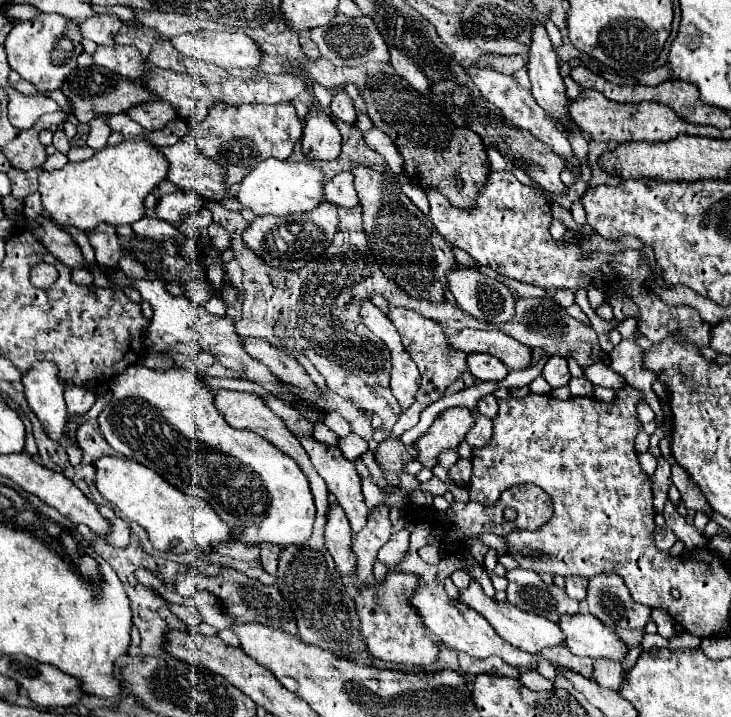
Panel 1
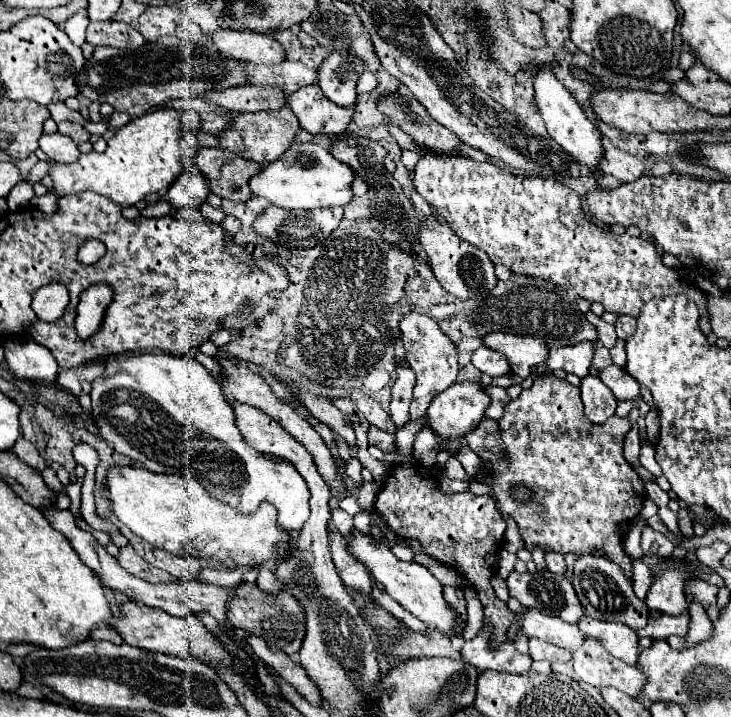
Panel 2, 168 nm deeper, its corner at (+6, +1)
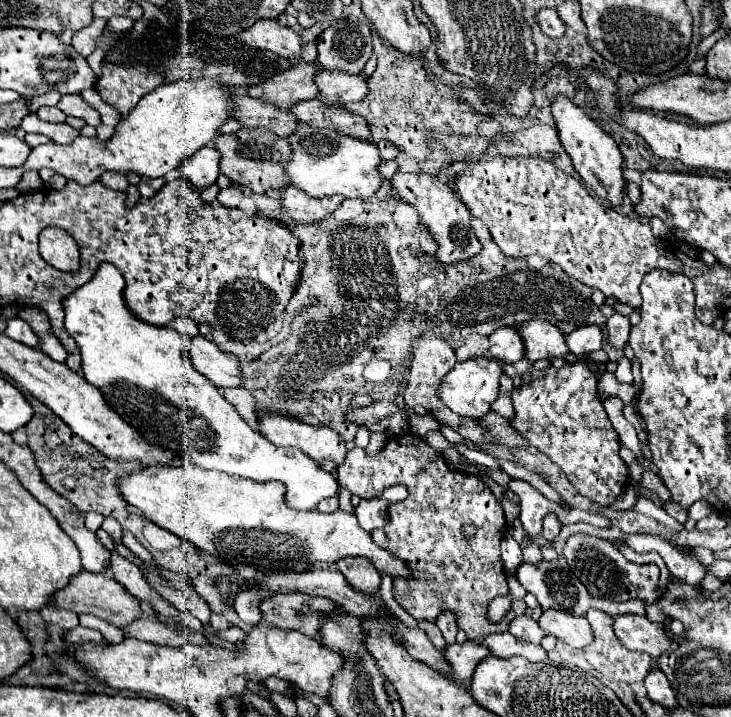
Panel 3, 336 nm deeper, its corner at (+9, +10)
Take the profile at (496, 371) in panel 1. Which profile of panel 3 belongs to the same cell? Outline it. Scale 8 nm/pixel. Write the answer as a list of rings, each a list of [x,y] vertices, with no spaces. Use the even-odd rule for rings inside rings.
[[[513,327],[497,329],[489,335],[489,357],[501,363],[515,363],[523,357],[523,341]]]

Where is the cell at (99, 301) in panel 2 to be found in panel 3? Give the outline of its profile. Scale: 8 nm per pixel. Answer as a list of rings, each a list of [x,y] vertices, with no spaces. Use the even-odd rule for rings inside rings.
[[[101,263],[95,271],[93,279],[71,293],[65,301],[65,327],[69,335],[77,341],[81,357],[83,357],[83,375],[87,383],[95,385],[107,405],[123,417],[131,427],[135,427],[151,445],[169,449],[177,457],[187,459],[195,467],[201,469],[217,469],[227,475],[249,477],[255,481],[281,481],[287,489],[285,503],[291,509],[309,511],[321,499],[335,497],[339,485],[331,473],[323,473],[315,461],[311,461],[305,453],[299,453],[295,447],[275,447],[265,437],[261,437],[255,429],[251,429],[239,411],[219,393],[219,389],[207,381],[187,357],[189,341],[177,333],[175,329],[151,327],[133,317],[133,313],[123,305],[123,287],[125,281],[119,269],[111,263]]]

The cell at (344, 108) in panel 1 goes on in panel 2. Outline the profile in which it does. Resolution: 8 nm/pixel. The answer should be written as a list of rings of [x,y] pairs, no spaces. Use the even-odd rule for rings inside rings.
[[[332,52],[318,68],[318,84],[328,100],[338,106],[354,106],[356,84],[364,72],[364,60],[354,52]]]

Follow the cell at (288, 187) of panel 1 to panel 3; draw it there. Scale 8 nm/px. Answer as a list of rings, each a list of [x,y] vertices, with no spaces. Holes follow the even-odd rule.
[[[299,125],[297,131],[287,137],[287,143],[291,147],[291,161],[285,165],[289,185],[301,189],[309,197],[319,199],[343,195],[351,199],[365,199],[381,185],[381,177],[375,171],[381,157],[373,143],[363,143],[341,133],[327,133],[327,129],[311,129],[307,125]]]

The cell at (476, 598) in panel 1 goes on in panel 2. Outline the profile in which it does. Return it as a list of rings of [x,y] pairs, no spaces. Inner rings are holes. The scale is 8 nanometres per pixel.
[[[540,610],[524,612],[522,630],[528,638],[538,638],[572,652],[578,650],[578,646],[582,646],[584,642],[584,634],[578,630],[576,624],[562,622],[562,618],[546,616]]]

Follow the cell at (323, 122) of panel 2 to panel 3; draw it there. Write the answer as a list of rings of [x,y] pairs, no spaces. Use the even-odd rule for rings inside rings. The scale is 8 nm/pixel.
[[[319,71],[313,81],[319,89],[317,99],[327,107],[361,101],[367,95],[367,79],[363,77],[363,73],[351,77],[347,73]]]

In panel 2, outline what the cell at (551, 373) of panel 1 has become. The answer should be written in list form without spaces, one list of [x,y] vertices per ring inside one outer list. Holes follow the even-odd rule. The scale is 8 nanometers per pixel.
[[[578,342],[574,346],[552,350],[552,360],[548,360],[548,368],[552,370],[564,368],[568,374],[584,378],[588,376],[592,358],[594,358],[594,342]]]

